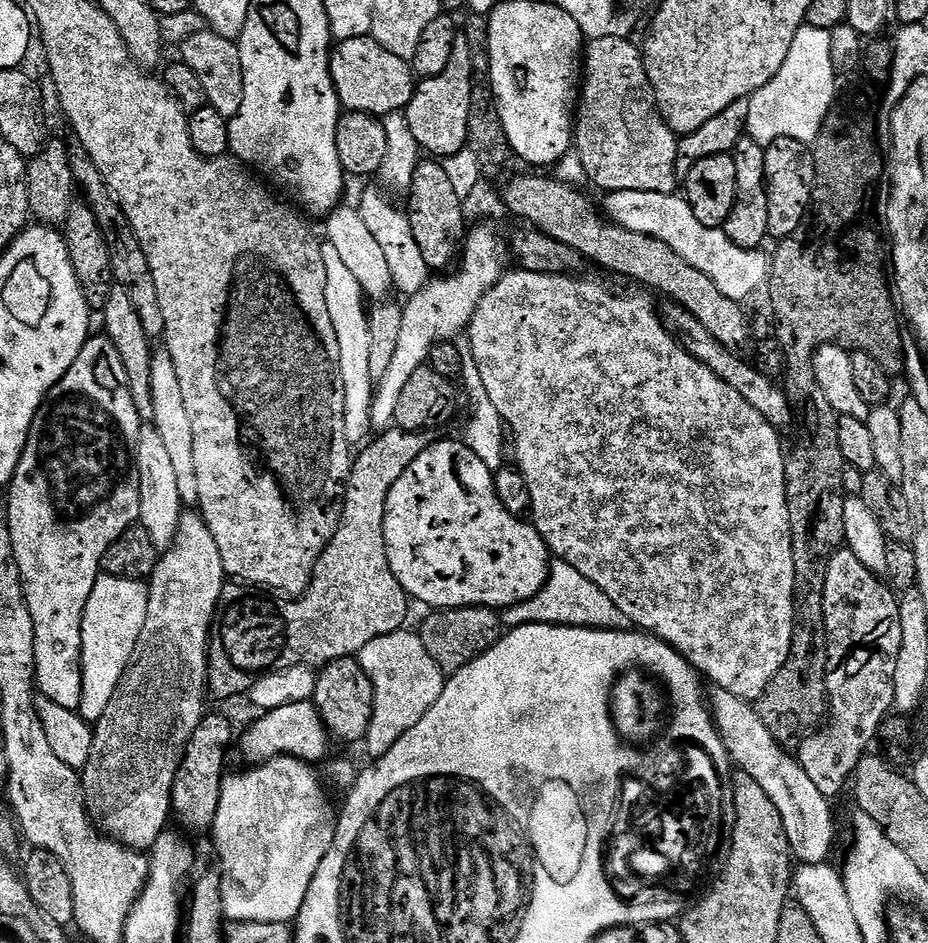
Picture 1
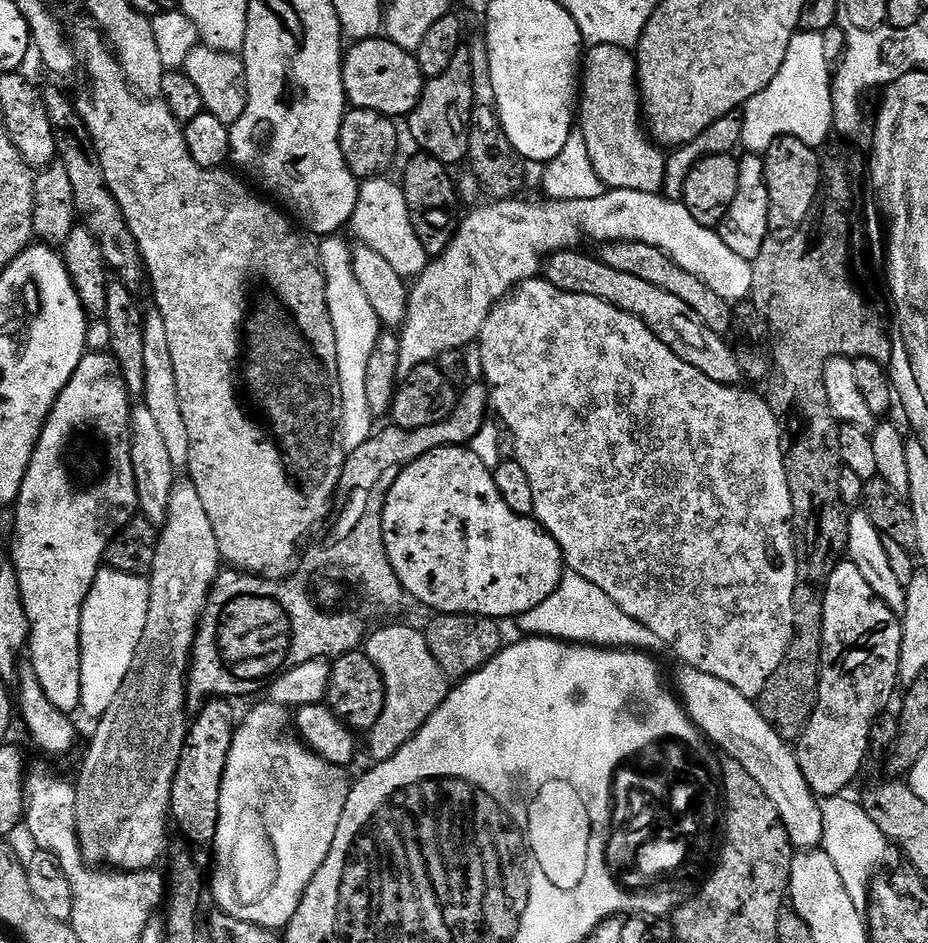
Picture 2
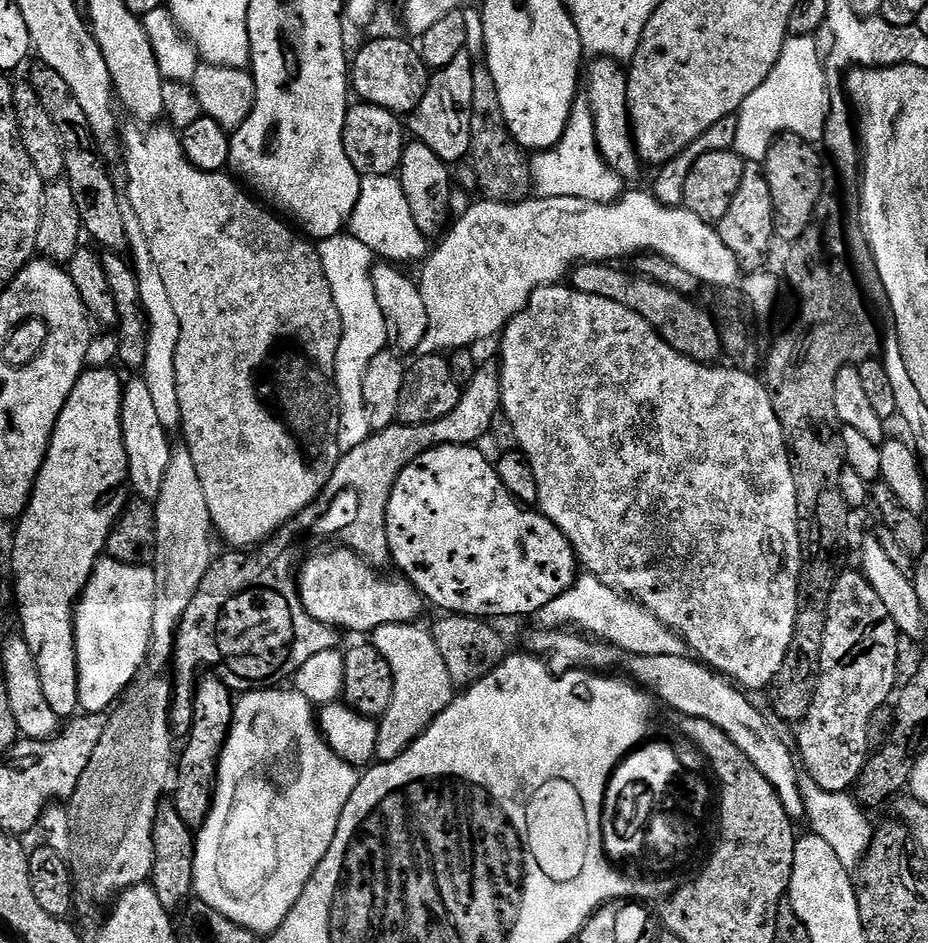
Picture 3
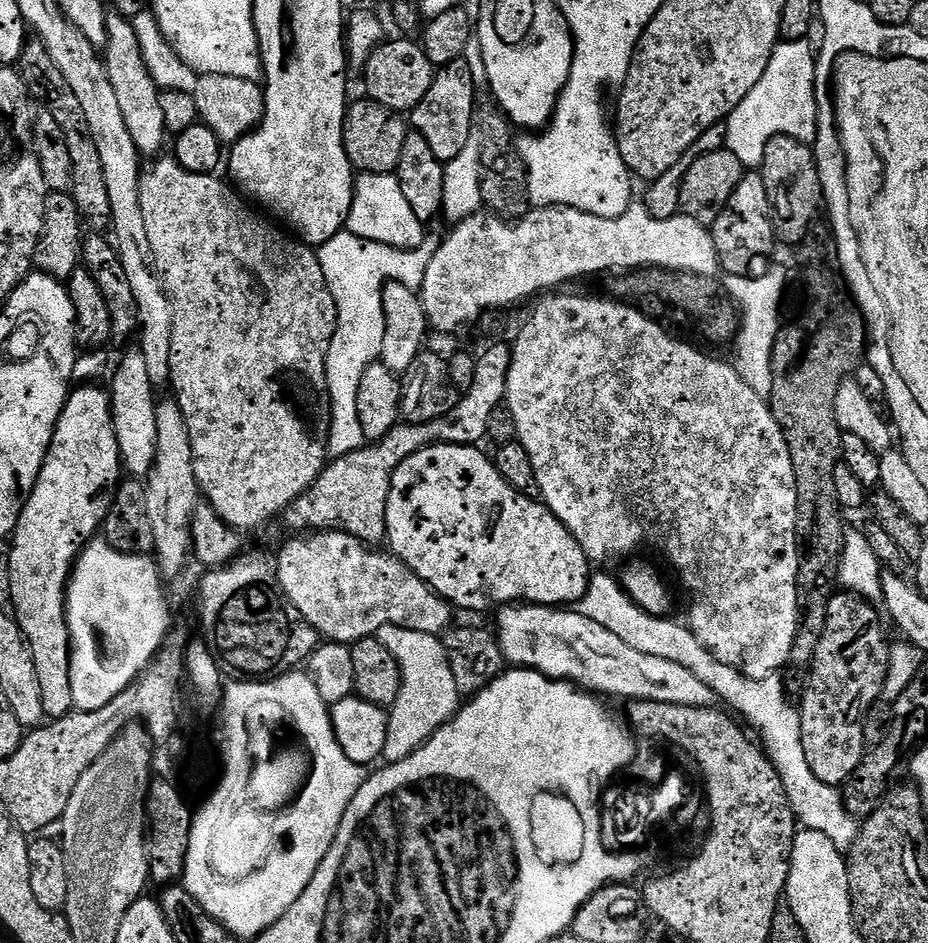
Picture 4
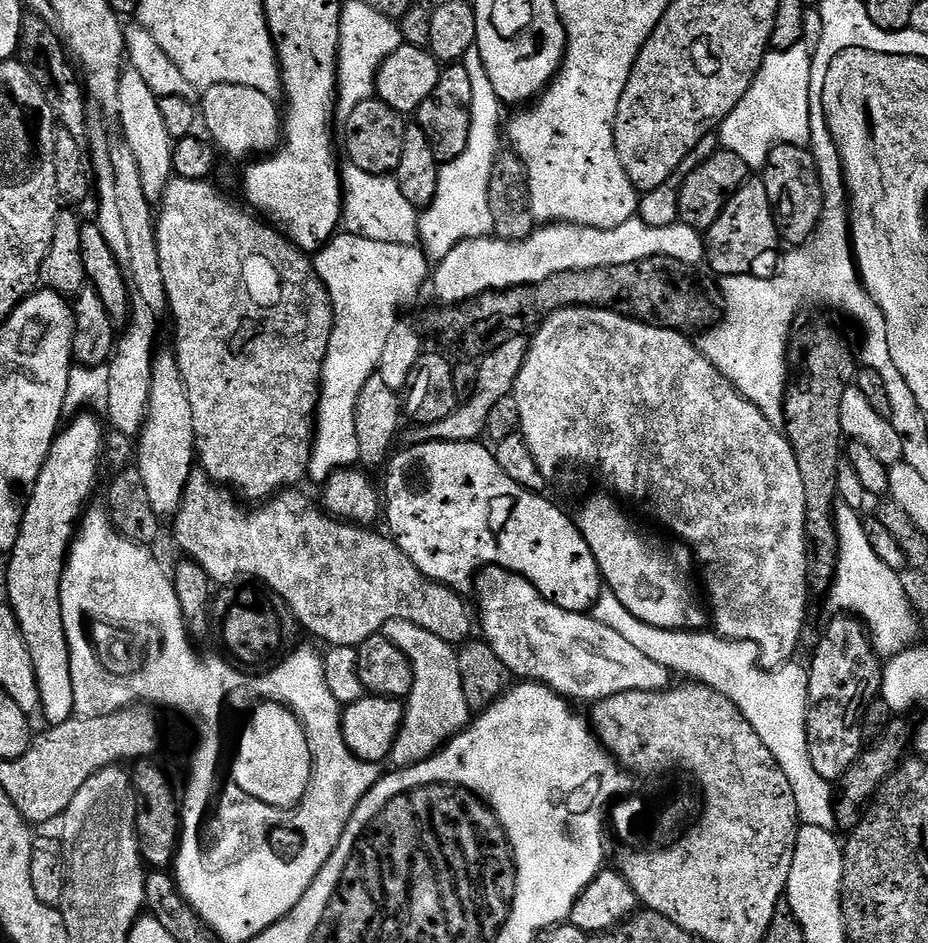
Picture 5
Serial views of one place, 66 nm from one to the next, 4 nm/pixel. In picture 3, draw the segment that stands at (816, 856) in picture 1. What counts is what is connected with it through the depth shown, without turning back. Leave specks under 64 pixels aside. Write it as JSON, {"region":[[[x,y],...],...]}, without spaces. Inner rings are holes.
{"region":[[[688,654],[628,656],[625,661],[623,671],[641,688],[651,692],[661,705],[664,703],[666,707],[680,712],[681,717],[702,718],[718,726],[718,730],[722,730],[722,734],[726,734],[726,738],[730,738],[730,742],[734,742],[734,746],[738,746],[738,750],[742,750],[742,754],[754,762],[770,786],[774,786],[788,816],[799,818],[805,815],[804,799],[800,793],[802,776],[793,749],[784,745],[783,738],[768,725],[767,718],[744,697],[747,695],[739,687]]]}

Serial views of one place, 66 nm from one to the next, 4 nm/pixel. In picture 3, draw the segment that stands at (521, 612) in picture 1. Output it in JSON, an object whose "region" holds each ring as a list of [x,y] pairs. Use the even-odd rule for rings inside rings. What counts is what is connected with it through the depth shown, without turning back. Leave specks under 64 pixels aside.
{"region":[[[587,574],[577,575],[575,582],[565,592],[558,594],[554,602],[546,602],[546,606],[539,610],[539,620],[541,629],[579,630],[605,644],[612,644],[628,656],[683,656],[686,652],[684,640],[678,633],[658,622],[658,618],[654,618],[641,604],[623,592],[616,592],[610,586],[598,582],[598,578]]]}

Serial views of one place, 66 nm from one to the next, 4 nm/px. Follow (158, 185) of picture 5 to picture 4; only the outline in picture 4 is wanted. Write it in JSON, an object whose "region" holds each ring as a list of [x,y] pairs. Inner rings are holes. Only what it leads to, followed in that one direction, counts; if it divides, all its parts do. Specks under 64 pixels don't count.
{"region":[[[109,15],[108,42],[102,59],[108,67],[110,86],[114,86],[122,119],[126,121],[126,130],[130,130],[130,138],[134,138],[134,146],[140,151],[141,157],[159,157],[163,153],[160,151],[164,148],[164,139],[170,136],[166,117],[162,114],[161,89],[156,87],[154,78],[150,78],[150,70],[146,70],[146,58],[142,58],[142,46],[138,44],[138,34],[134,34],[129,17]]]}

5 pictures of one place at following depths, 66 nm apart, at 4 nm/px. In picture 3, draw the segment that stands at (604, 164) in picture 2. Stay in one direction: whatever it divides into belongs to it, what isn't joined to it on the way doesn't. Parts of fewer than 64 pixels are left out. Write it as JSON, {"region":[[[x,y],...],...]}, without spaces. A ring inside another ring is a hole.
{"region":[[[600,58],[586,72],[586,102],[594,114],[594,130],[598,138],[598,150],[609,168],[619,174],[621,180],[631,182],[642,169],[642,161],[632,140],[632,121],[628,118],[628,74],[625,65],[618,60]]]}

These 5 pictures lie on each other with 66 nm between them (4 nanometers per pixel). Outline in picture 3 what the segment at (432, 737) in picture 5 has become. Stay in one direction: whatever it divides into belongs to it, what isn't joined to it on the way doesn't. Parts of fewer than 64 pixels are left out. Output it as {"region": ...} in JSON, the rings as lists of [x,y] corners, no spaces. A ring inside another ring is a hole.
{"region":[[[419,623],[387,624],[378,626],[371,633],[370,642],[390,664],[390,674],[394,676],[394,698],[390,710],[379,717],[379,734],[375,759],[383,762],[401,756],[417,738],[426,731],[450,706],[454,698],[454,685],[450,670],[446,670],[444,655],[438,651],[431,631],[419,628]]]}

